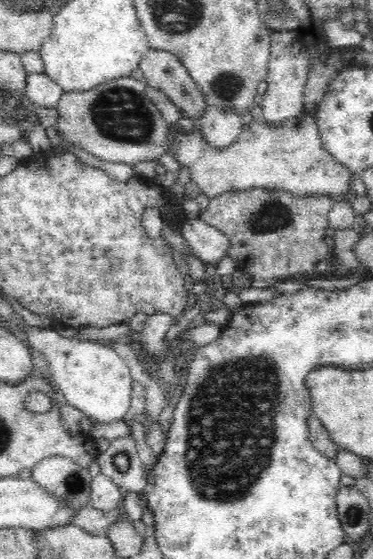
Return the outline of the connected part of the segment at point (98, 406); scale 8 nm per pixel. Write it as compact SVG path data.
M16 324L16 329L26 333L29 345L47 358L55 385L63 393L68 405L79 409L97 425L122 426L130 409L133 379L128 365L110 345L89 341L80 343L63 337L51 327Z

